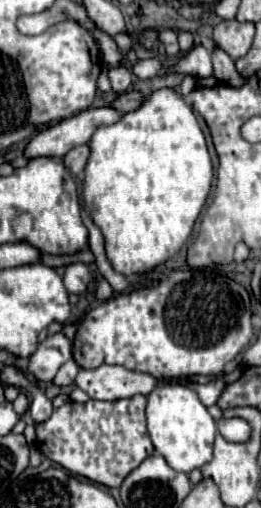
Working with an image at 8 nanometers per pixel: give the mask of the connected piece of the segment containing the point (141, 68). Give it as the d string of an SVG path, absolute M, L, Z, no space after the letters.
M145 59L145 61L137 61L133 65L133 73L139 79L151 79L151 77L155 77L159 73L165 73L165 67L157 59Z

